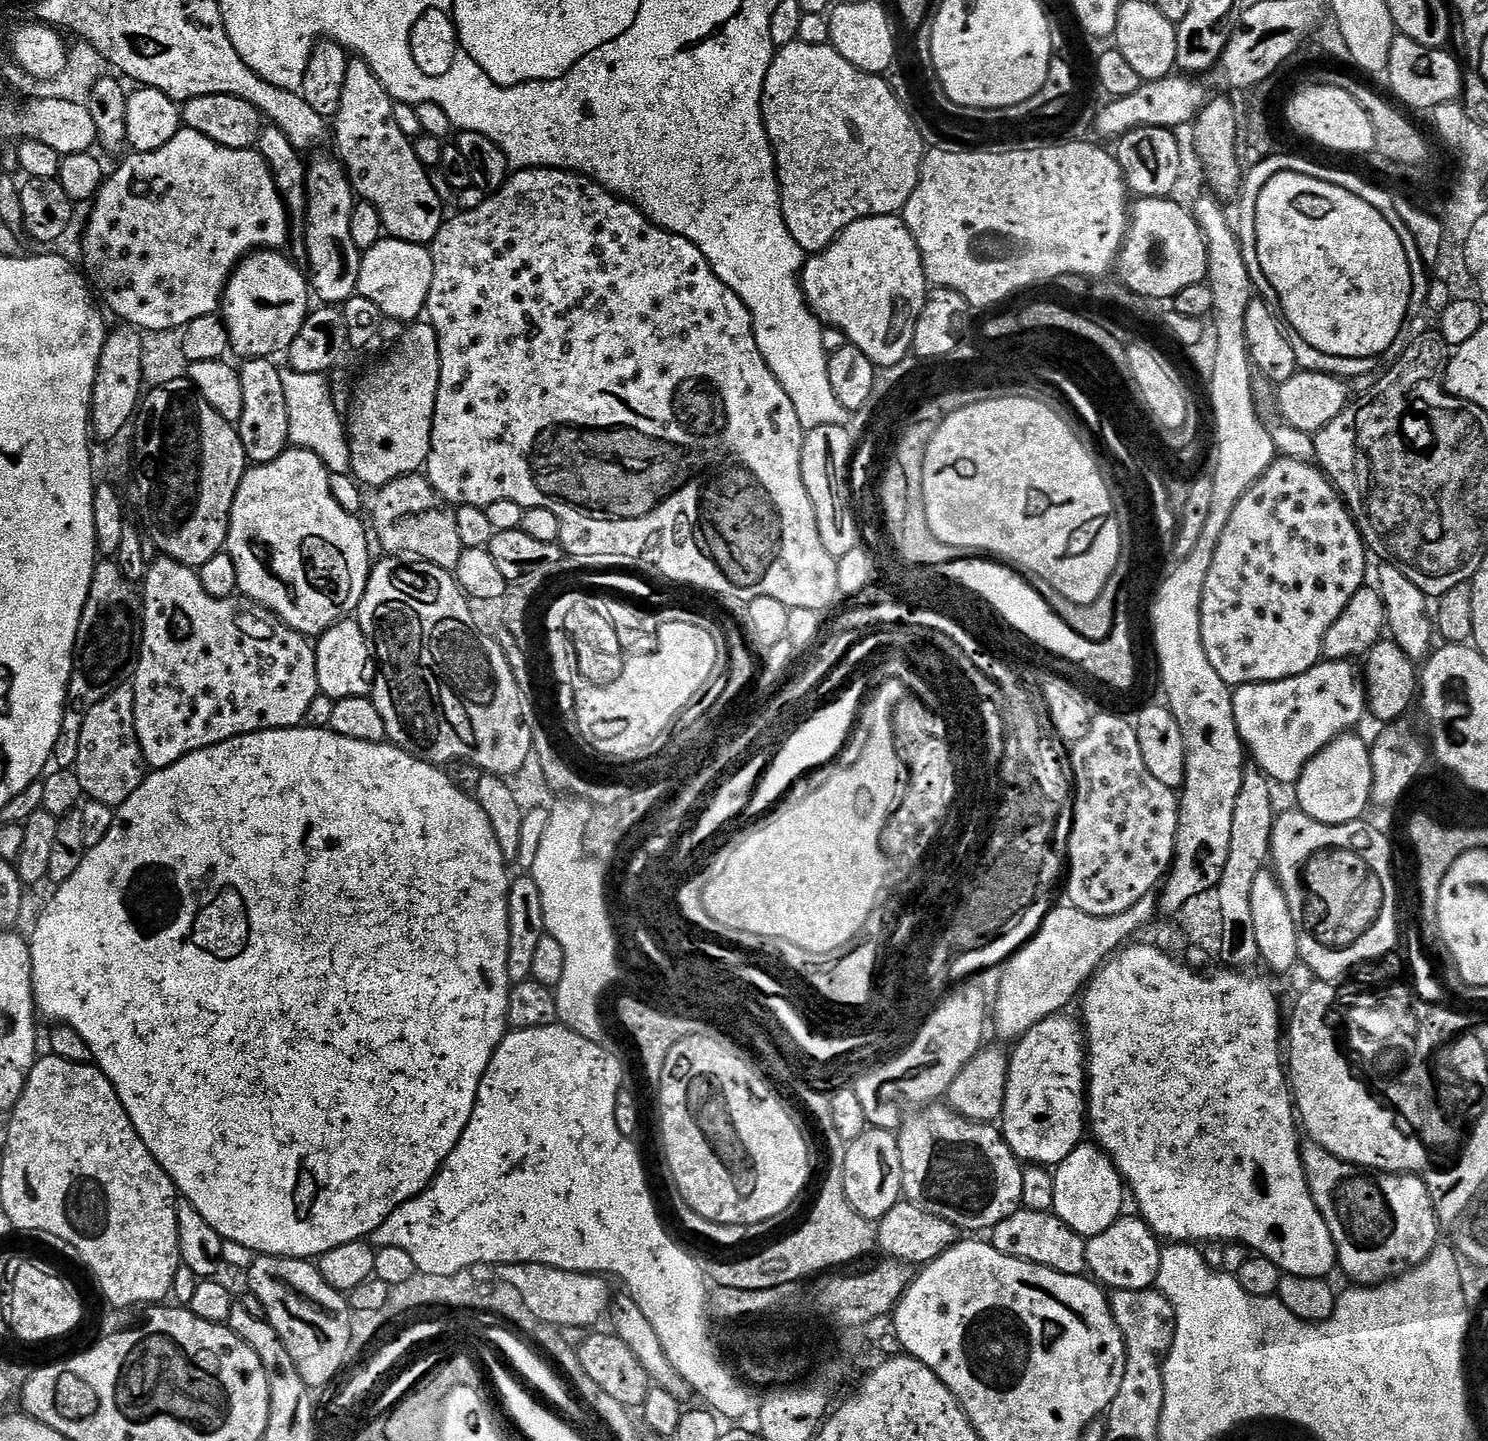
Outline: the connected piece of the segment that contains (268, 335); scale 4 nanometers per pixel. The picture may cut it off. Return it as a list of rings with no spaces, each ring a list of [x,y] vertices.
[[[257,250],[233,269],[224,288],[222,319],[227,343],[240,358],[275,357],[275,352],[283,353],[298,337],[310,313],[310,280],[295,267],[299,268],[279,251]]]

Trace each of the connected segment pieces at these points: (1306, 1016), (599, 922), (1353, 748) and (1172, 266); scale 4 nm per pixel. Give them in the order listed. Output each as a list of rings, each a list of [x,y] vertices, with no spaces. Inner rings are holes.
[[[1304,992],[1300,996],[1300,1005],[1292,1012],[1292,1029],[1286,1032],[1286,1072],[1290,1077],[1290,1091],[1294,1097],[1294,1108],[1299,1123],[1308,1131],[1307,1139],[1320,1144],[1330,1154],[1348,1164],[1357,1164],[1359,1168],[1371,1170],[1376,1174],[1420,1174],[1429,1167],[1429,1149],[1419,1135],[1413,1134],[1402,1126],[1397,1113],[1389,1106],[1376,1106],[1369,1100],[1360,1084],[1349,1079],[1348,1066],[1337,1055],[1336,1045],[1332,1042],[1332,1033],[1324,1024],[1326,1000],[1325,993]]]
[[[571,798],[572,800],[557,799],[549,811],[549,822],[545,833],[542,834],[538,845],[538,854],[530,871],[532,881],[538,886],[538,894],[542,896],[542,914],[547,935],[558,940],[565,951],[565,973],[562,980],[554,989],[556,1005],[558,1006],[558,1020],[571,1032],[582,1034],[582,1038],[599,1041],[604,1028],[600,1025],[600,995],[607,988],[613,987],[613,949],[612,935],[605,920],[604,905],[601,903],[601,891],[606,887],[598,874],[597,867],[585,855],[580,839],[584,834],[584,827],[594,813],[594,808],[588,800]]]
[[[1345,734],[1332,740],[1302,770],[1294,785],[1299,811],[1323,824],[1349,824],[1361,819],[1370,808],[1371,754],[1369,741],[1357,734]]]
[[[1146,196],[1137,199],[1130,208],[1131,220],[1128,232],[1124,236],[1124,245],[1120,248],[1118,257],[1119,279],[1125,288],[1147,298],[1149,301],[1171,301],[1180,291],[1188,287],[1203,285],[1208,278],[1208,243],[1195,215],[1188,212],[1176,201],[1176,198],[1161,198]]]

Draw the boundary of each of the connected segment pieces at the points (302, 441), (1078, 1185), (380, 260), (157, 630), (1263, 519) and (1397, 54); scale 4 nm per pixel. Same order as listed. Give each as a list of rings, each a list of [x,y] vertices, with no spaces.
[[[289,368],[281,369],[279,377],[286,397],[289,443],[316,454],[331,475],[347,475],[351,471],[347,429],[328,394],[326,378],[321,374],[298,373]]]
[[[1082,1142],[1061,1164],[1055,1165],[1052,1211],[1063,1224],[1070,1226],[1070,1230],[1074,1230],[1080,1236],[1097,1236],[1102,1234],[1102,1230],[1110,1230],[1110,1226],[1114,1226],[1114,1222],[1120,1219],[1125,1211],[1124,1196],[1126,1200],[1126,1185],[1120,1171],[1116,1169],[1111,1156],[1107,1156],[1095,1143]]]
[[[381,238],[373,248],[361,255],[356,290],[362,298],[370,298],[370,302],[378,306],[381,317],[416,322],[425,311],[433,274],[432,254],[425,245]]]
[[[165,555],[156,559],[160,560],[153,559],[147,565],[147,572],[143,576],[142,631],[138,636],[136,671],[132,673],[130,681],[134,694],[134,722],[145,765],[152,770],[165,768],[178,762],[186,754],[221,744],[236,736],[245,736],[251,732],[269,732],[272,728],[295,728],[303,725],[306,710],[310,710],[310,702],[314,702],[314,698],[321,695],[316,673],[316,649],[310,643],[309,637],[294,631],[287,624],[281,624],[267,608],[263,608],[261,604],[255,604],[243,595],[214,598],[206,594],[199,575],[186,565],[179,564],[177,560],[172,560]]]
[[[1273,459],[1271,466],[1261,471],[1254,483],[1247,488],[1239,502],[1228,513],[1228,521],[1222,530],[1222,538],[1214,550],[1214,562],[1210,562],[1210,574],[1206,574],[1206,586],[1202,590],[1202,606],[1200,607],[1202,646],[1206,650],[1206,658],[1210,658],[1210,666],[1214,666],[1214,670],[1218,670],[1218,678],[1222,678],[1222,682],[1226,682],[1230,686],[1269,684],[1275,680],[1294,678],[1298,674],[1306,674],[1306,670],[1321,663],[1327,631],[1338,620],[1339,615],[1346,610],[1346,606],[1354,598],[1354,594],[1357,594],[1366,584],[1364,575],[1368,572],[1369,553],[1366,551],[1361,529],[1358,527],[1349,505],[1344,503],[1332,481],[1315,463],[1307,464],[1304,460],[1280,459]]]
[[[1396,35],[1390,46],[1390,58],[1386,69],[1388,84],[1392,92],[1408,108],[1425,108],[1431,110],[1440,103],[1450,103],[1461,95],[1460,64],[1461,61],[1444,48],[1427,48],[1418,46],[1405,36]]]

